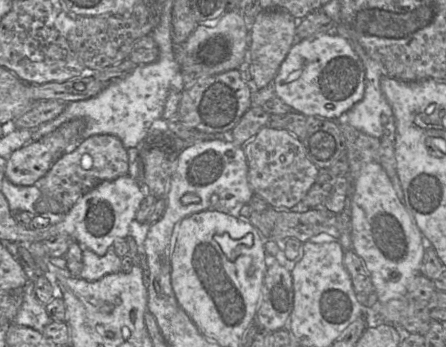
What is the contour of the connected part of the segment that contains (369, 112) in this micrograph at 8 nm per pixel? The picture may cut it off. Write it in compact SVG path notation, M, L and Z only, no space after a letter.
M357 48L365 68L363 98L345 114L345 120L357 130L379 138L384 145L395 144L395 118L380 88L382 73L378 63Z

